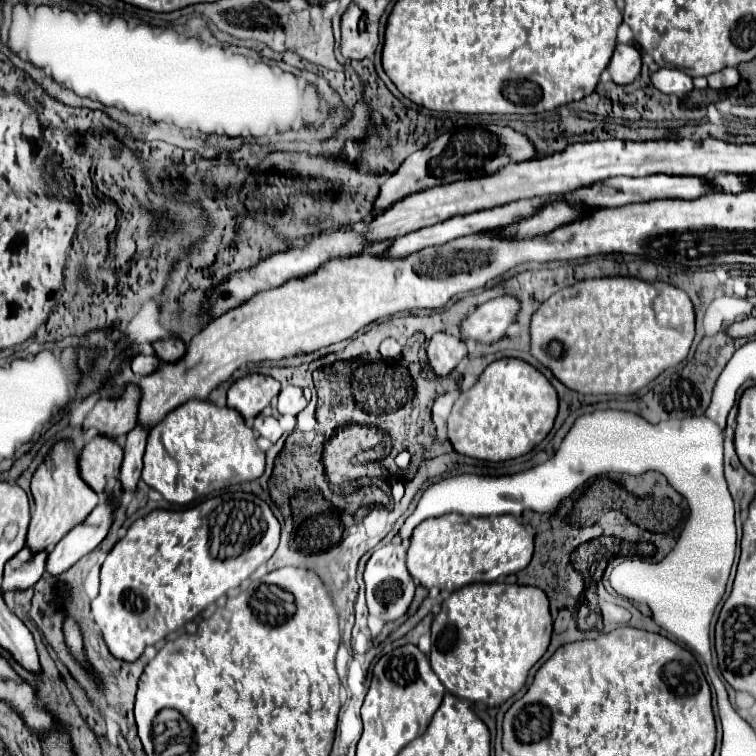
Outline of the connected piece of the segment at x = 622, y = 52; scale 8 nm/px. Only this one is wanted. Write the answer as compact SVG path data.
M618 43L614 49L614 55L608 63L608 73L614 83L618 85L628 85L640 75L640 53L634 45L630 43Z

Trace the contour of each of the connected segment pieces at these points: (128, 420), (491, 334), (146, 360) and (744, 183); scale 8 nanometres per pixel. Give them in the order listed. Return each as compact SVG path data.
M128 383L118 397L108 397L96 403L84 419L84 429L96 427L100 433L124 441L122 437L138 423L140 399L142 389L136 383Z
M500 295L482 303L468 319L462 321L462 331L480 343L494 343L506 337L506 329L520 313L520 299L516 295Z
M138 353L138 355L132 357L130 367L132 367L134 375L144 377L144 375L148 375L148 373L152 373L152 371L156 369L156 363L158 363L158 361L160 361L160 359L158 359L156 355L144 355L144 353Z
M718 175L712 179L716 187L720 187L722 193L742 193L748 189L748 179L750 175Z

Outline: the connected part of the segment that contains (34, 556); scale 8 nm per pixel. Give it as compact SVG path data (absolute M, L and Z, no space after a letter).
M24 547L18 551L4 567L4 589L28 589L32 587L42 575L46 567L48 551L32 551Z

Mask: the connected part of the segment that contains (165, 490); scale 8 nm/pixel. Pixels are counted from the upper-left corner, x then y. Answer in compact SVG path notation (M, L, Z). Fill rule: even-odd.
M190 399L178 409L170 411L148 435L148 445L144 453L144 469L142 479L146 485L162 493L162 497L170 503L188 505L198 497L204 497L216 489L254 481L264 473L264 451L256 443L254 431L246 425L244 417L232 407L216 407L210 401Z

